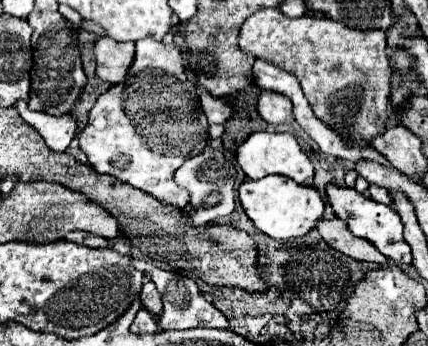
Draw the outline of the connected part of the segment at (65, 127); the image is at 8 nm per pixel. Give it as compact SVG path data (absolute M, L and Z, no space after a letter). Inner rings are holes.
M18 101L16 109L20 113L20 117L32 125L46 141L46 145L52 151L66 151L66 147L70 145L74 133L76 133L76 121L72 119L72 115L62 115L62 117L52 117L48 113L38 113L38 111L30 111L26 101Z

